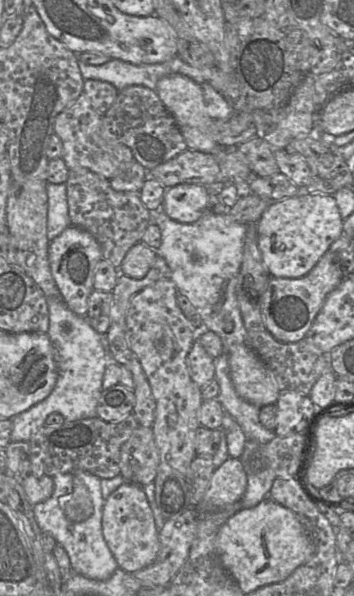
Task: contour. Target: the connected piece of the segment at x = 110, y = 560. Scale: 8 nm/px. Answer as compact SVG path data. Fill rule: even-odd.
M78 470L55 475L52 479L54 490L51 497L33 506L37 524L66 550L74 573L94 580L109 579L118 564L103 536L103 505L108 496L126 482L125 478L119 474L112 479L100 479Z

